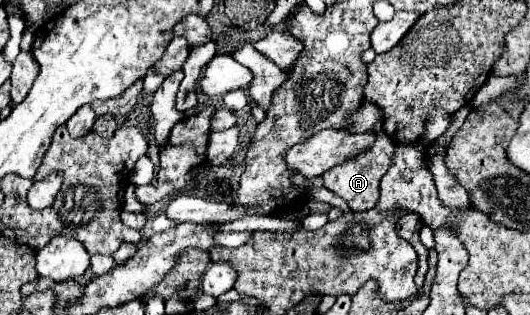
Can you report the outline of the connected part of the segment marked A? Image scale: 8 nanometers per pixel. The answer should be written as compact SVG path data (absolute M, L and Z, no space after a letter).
M376 133L376 141L372 143L372 149L366 149L364 153L358 153L352 157L352 161L344 161L344 165L336 165L336 169L330 169L324 173L322 181L324 187L334 191L338 197L342 197L352 213L362 213L368 209L374 209L380 197L380 179L388 171L388 165L392 163L394 157L394 143L386 137L386 133Z

